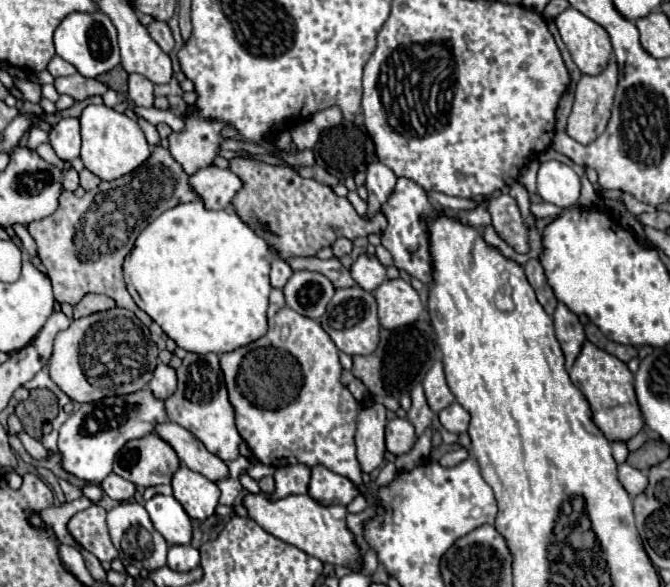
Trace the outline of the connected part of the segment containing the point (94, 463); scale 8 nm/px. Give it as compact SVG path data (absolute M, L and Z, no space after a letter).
M141 389L131 395L105 397L101 401L83 403L79 411L71 413L59 429L59 455L61 467L85 483L99 485L113 469L115 455L129 439L145 437L157 423L165 423L163 401L155 399L149 389Z

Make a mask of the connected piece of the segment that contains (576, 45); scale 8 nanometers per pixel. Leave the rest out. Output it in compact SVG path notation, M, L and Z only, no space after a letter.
M573 7L555 17L555 25L581 73L599 75L607 67L613 49L609 35L601 25L597 25Z

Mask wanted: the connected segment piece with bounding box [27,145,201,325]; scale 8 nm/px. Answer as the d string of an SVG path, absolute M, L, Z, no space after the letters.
M157 145L151 157L135 171L115 181L101 181L97 189L87 191L83 197L63 191L53 215L27 225L51 277L55 301L77 305L87 293L103 293L111 297L117 307L133 311L145 325L151 325L149 315L135 305L127 291L121 275L123 259L147 223L157 219L163 211L195 199L201 197L191 189L189 175L161 145Z

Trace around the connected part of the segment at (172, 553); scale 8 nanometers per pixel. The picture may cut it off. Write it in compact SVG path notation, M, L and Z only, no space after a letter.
M173 545L167 553L167 565L173 571L193 571L199 565L199 551L191 545Z

